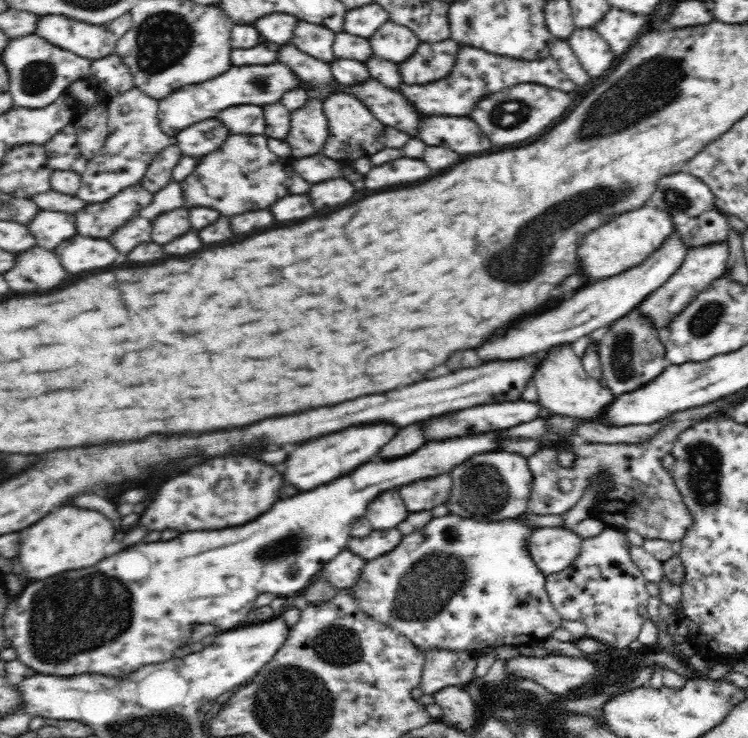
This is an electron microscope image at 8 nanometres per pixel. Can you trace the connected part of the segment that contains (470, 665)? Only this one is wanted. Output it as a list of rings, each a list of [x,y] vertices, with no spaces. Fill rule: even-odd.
[[[430,649],[425,653],[425,666],[420,680],[424,695],[432,695],[444,686],[472,684],[481,681],[474,675],[477,655],[468,651]]]

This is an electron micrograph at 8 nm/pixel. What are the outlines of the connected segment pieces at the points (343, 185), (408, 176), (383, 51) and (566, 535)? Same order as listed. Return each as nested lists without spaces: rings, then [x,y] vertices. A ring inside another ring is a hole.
[[[342,178],[314,184],[310,190],[310,198],[316,208],[330,208],[330,206],[346,204],[356,194],[358,194],[358,190],[350,182],[344,182]]]
[[[398,158],[394,162],[382,164],[372,168],[366,174],[366,188],[376,190],[376,188],[388,188],[388,186],[400,186],[400,184],[410,184],[424,180],[432,174],[432,170],[422,162],[414,158]]]
[[[386,22],[370,38],[370,44],[372,44],[372,50],[376,56],[390,60],[390,62],[404,62],[406,58],[410,58],[416,52],[420,40],[406,26]]]
[[[540,527],[529,539],[529,552],[544,576],[568,569],[581,553],[583,539],[565,527]]]

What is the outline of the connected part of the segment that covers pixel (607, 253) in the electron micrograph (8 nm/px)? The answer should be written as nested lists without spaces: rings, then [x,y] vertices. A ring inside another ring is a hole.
[[[642,206],[628,214],[620,214],[618,218],[612,218],[608,224],[592,230],[586,238],[580,240],[580,250],[578,250],[580,272],[586,272],[594,280],[616,276],[644,262],[654,250],[662,246],[666,236],[674,232],[675,226],[671,216],[650,206]]]

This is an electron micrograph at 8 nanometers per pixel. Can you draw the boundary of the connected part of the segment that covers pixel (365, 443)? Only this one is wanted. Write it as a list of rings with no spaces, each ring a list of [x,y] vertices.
[[[380,422],[380,424],[372,424],[372,426],[352,426],[348,430],[328,434],[314,442],[302,444],[294,454],[288,456],[288,460],[284,464],[286,466],[284,480],[288,484],[294,484],[300,490],[312,490],[320,484],[332,482],[332,480],[352,472],[356,466],[370,462],[396,434],[398,434],[396,426],[392,426],[388,422]]]

